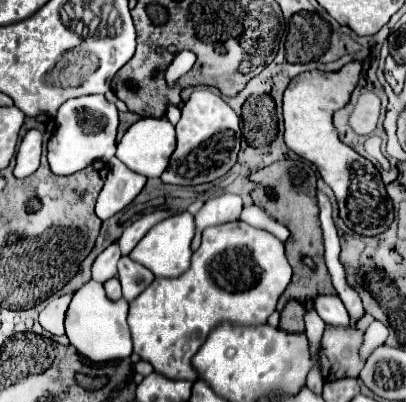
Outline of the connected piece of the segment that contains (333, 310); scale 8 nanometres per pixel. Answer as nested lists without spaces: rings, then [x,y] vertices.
[[[324,295],[324,297],[316,297],[314,301],[314,309],[318,311],[318,315],[330,323],[330,325],[348,325],[348,313],[344,309],[344,303],[340,301],[338,295]]]

